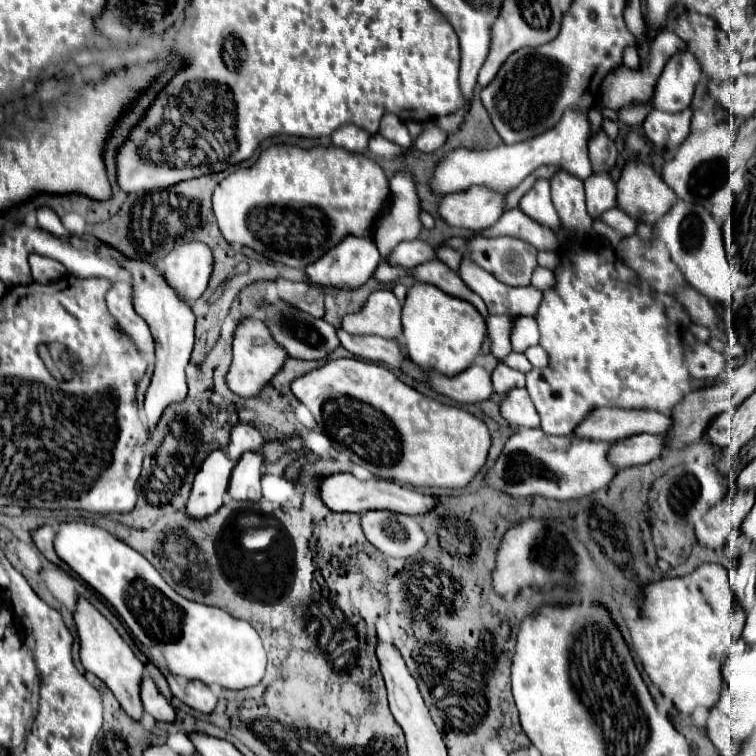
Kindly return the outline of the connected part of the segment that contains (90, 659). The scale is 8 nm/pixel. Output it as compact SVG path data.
M78 597L74 605L74 621L76 621L76 631L80 637L80 659L86 671L94 673L98 679L102 679L122 709L134 717L142 717L142 701L140 701L140 679L144 675L144 665L138 661L138 657L132 653L128 643L116 633L114 625L84 597Z

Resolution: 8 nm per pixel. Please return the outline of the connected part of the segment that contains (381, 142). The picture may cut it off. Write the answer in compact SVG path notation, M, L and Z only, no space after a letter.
M374 135L374 137L370 139L370 145L368 145L368 149L370 149L370 153L372 153L372 155L386 157L386 159L394 157L396 153L402 153L402 149L400 149L398 145L390 143L388 139L384 139L384 137L380 137L380 135Z

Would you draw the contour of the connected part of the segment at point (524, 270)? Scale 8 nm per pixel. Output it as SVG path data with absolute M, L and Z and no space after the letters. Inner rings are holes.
M468 237L464 249L460 251L464 259L474 261L488 273L492 273L498 281L506 285L530 285L530 275L536 269L536 247L532 247L528 241L522 241L518 237Z

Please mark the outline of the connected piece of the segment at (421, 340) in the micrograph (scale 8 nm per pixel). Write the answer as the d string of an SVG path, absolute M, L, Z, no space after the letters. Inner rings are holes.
M414 283L402 307L402 337L414 363L420 367L432 365L444 375L454 375L474 363L486 339L486 323L472 303L452 297L434 285Z

